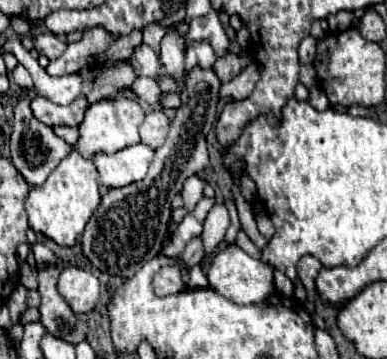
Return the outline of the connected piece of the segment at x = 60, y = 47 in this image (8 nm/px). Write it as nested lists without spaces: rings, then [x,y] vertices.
[[[41,32],[33,36],[33,46],[39,54],[45,54],[49,60],[59,58],[67,50],[67,42],[51,32]]]

